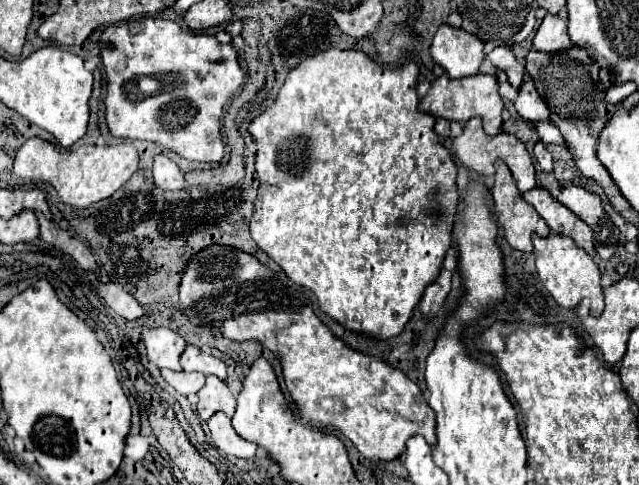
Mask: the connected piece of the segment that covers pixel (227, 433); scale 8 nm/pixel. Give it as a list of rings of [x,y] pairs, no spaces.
[[[215,413],[215,417],[211,417],[207,421],[209,431],[211,431],[211,439],[215,441],[215,445],[233,457],[243,457],[243,459],[253,459],[255,457],[255,443],[249,443],[245,439],[241,439],[235,429],[231,427],[231,419],[225,413]]]

